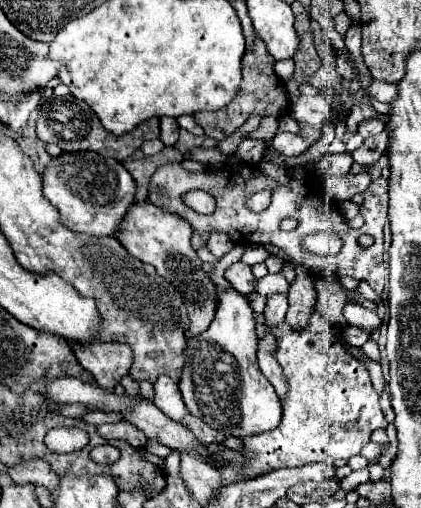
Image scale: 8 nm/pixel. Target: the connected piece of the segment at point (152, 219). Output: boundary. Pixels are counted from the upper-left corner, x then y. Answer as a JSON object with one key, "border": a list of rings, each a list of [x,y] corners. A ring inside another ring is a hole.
{"border":[[[149,201],[131,205],[129,217],[125,219],[125,229],[117,233],[117,239],[121,241],[121,245],[135,259],[143,263],[151,263],[157,269],[157,273],[161,273],[183,297],[183,303],[189,315],[189,329],[185,331],[187,337],[199,335],[209,327],[219,303],[219,291],[215,289],[215,283],[209,279],[209,275],[201,269],[201,261],[191,247],[191,235],[193,235],[193,229],[185,219],[173,213],[167,213],[165,209],[155,207]]]}

